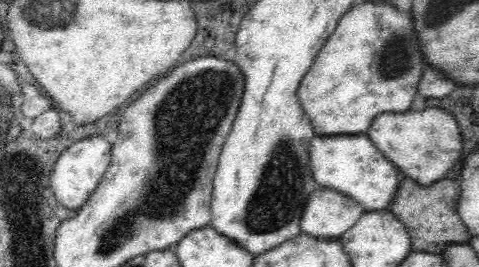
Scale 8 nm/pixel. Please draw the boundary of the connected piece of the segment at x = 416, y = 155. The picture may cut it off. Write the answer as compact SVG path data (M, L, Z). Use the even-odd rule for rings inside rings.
M424 109L424 111L406 111L406 113L382 113L372 121L372 127L365 133L376 148L380 149L406 177L416 179L420 185L432 185L442 179L462 157L462 134L456 119L444 109Z

